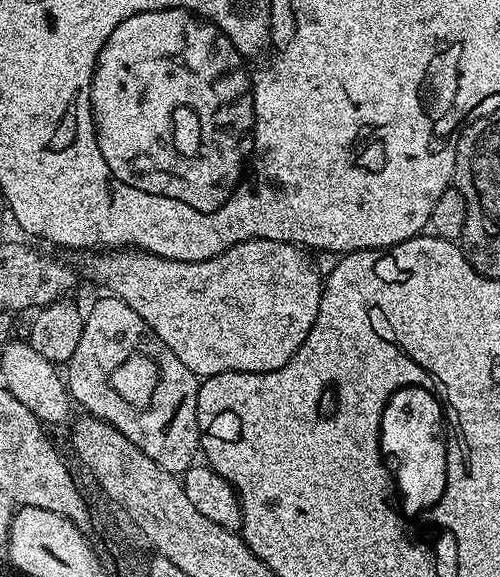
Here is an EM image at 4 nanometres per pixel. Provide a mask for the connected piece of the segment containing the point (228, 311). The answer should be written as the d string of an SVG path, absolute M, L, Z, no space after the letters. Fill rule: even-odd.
M257 237L256 239L236 243L220 255L203 261L177 261L176 259L161 257L155 253L145 253L142 249L133 247L102 247L97 251L79 252L76 269L85 280L87 277L88 280L103 285L106 288L103 290L107 294L119 297L121 301L128 303L128 307L132 307L132 311L136 311L136 315L140 315L140 319L144 319L147 330L153 336L155 333L158 336L157 340L164 347L168 347L168 351L172 351L172 355L176 355L176 359L180 359L180 363L184 363L184 367L188 367L188 371L192 371L199 379L205 379L215 377L221 373L267 373L268 371L276 371L280 367L284 367L284 363L288 363L288 359L292 359L292 355L296 355L300 343L304 343L308 331L312 331L312 327L316 323L324 284L315 262L311 258L309 261L305 255L307 256L299 246L292 245L289 241L273 241L272 239Z

